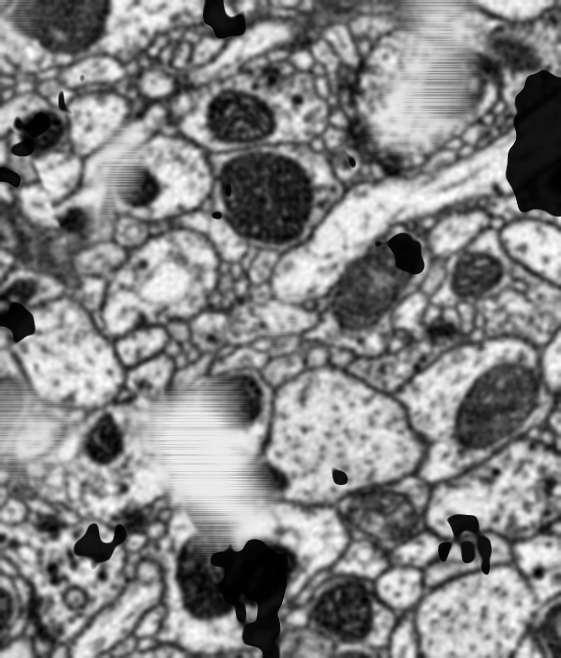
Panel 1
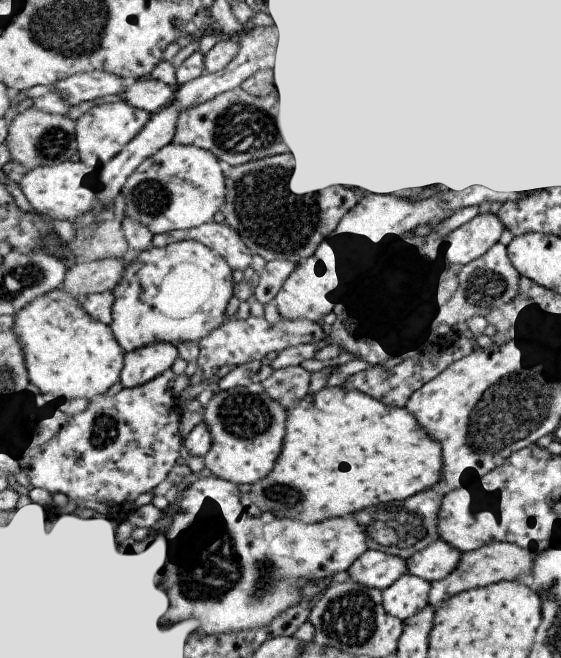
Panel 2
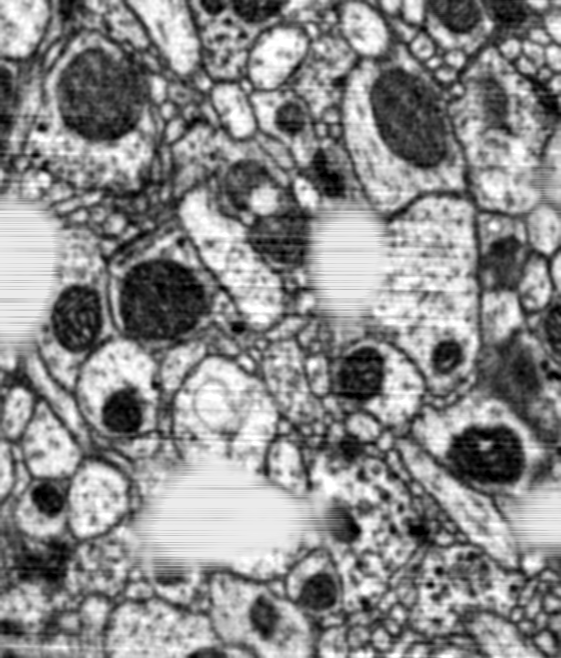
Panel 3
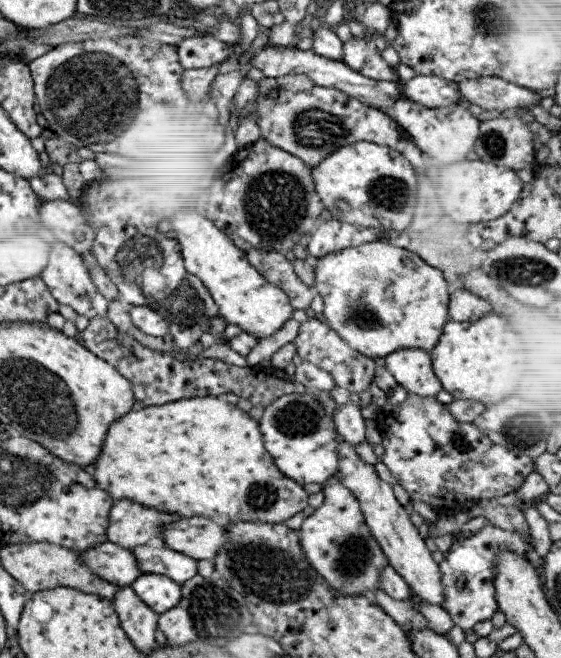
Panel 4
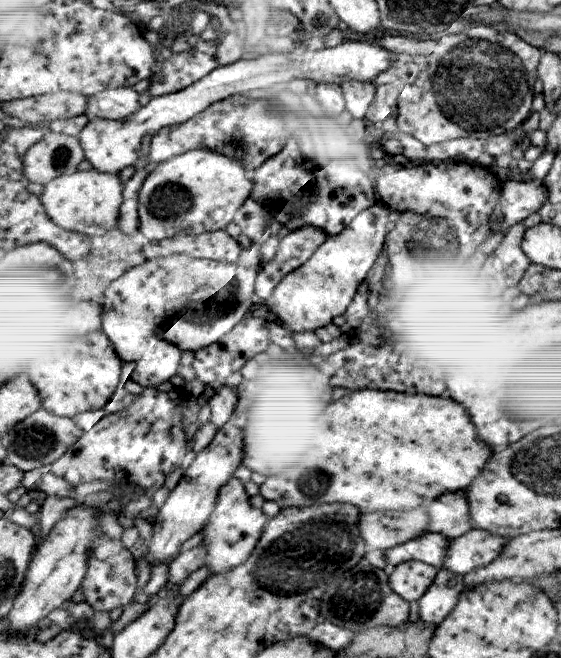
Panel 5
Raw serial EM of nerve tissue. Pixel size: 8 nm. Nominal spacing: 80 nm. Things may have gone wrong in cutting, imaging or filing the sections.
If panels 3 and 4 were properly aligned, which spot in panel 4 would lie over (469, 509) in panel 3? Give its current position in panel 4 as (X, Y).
(409, 555)

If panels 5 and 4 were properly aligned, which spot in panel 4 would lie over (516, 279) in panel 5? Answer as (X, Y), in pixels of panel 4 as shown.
(54, 290)

